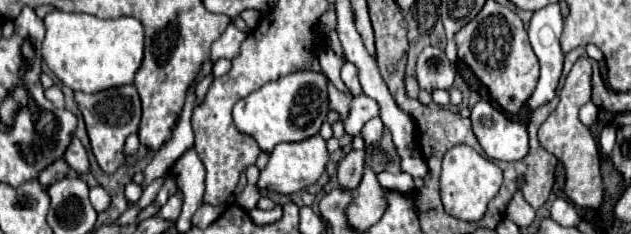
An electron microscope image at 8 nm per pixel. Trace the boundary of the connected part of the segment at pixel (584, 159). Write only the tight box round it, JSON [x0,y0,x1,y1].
[538,58,603,208]

